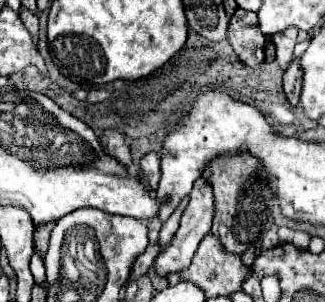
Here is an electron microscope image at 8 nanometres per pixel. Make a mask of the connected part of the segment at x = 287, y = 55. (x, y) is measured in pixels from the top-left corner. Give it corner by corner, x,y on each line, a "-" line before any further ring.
289,28
281,34
275,34
273,36
273,44
275,44
275,50
277,50
277,64
287,70
289,62
293,60
293,48
297,44
297,30

